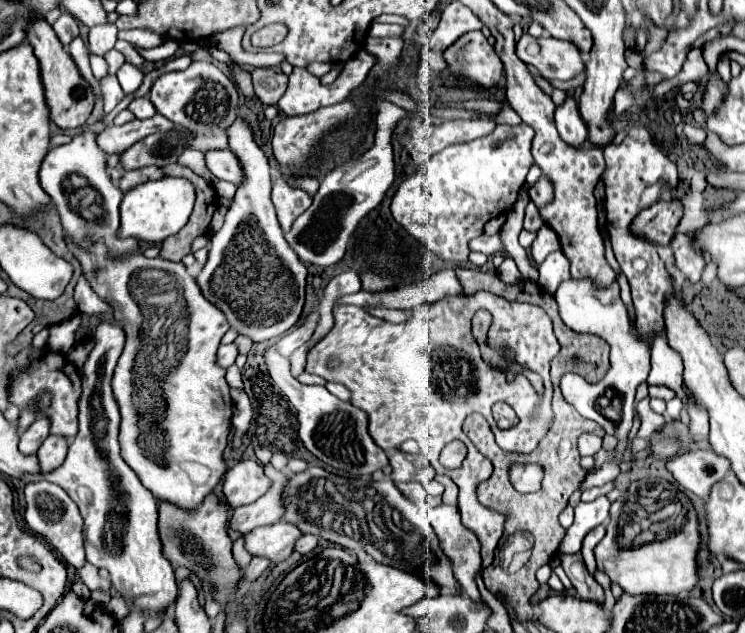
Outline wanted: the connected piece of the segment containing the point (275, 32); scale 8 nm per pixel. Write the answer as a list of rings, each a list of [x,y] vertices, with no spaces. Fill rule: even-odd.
[[[283,24],[267,25],[252,35],[252,45],[254,47],[272,47],[272,45],[284,41],[286,33],[288,33],[288,29]]]

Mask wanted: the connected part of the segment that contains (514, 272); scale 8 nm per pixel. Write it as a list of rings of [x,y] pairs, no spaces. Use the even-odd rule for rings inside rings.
[[[506,257],[504,263],[496,269],[496,273],[500,275],[500,279],[504,283],[518,283],[522,279],[522,275],[520,275],[520,271],[518,271],[518,267],[516,267],[516,263],[514,263],[512,257]]]

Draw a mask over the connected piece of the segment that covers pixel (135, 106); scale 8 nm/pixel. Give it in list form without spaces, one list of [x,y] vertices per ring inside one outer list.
[[[148,97],[134,99],[134,101],[130,103],[130,107],[128,107],[128,109],[136,115],[136,119],[148,119],[148,117],[152,117],[152,115],[156,113],[156,109],[152,107],[152,101],[150,101]]]

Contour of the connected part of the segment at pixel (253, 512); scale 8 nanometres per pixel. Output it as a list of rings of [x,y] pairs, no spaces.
[[[264,465],[264,471],[272,481],[272,487],[268,489],[268,493],[260,499],[256,499],[254,503],[236,507],[236,511],[232,511],[230,515],[230,529],[246,535],[248,531],[262,527],[262,525],[272,525],[278,523],[284,515],[284,505],[282,505],[282,489],[284,483],[288,479],[286,471],[278,471],[272,465]]]

